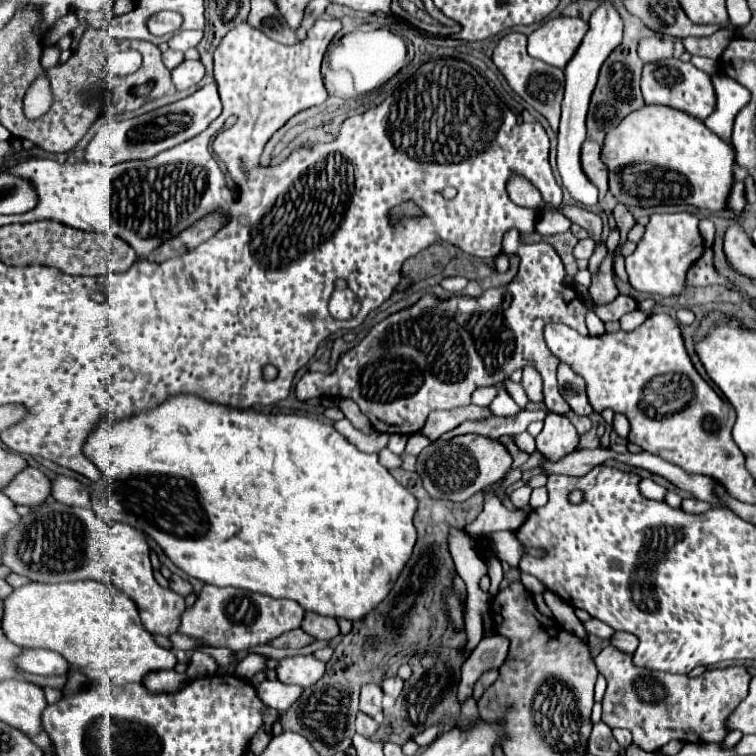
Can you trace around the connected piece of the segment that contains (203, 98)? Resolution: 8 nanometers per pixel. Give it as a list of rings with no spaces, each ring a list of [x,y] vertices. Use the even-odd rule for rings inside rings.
[[[205,85],[193,95],[175,101],[171,105],[165,105],[161,109],[155,109],[151,113],[127,119],[127,121],[109,121],[105,123],[97,135],[89,141],[85,147],[85,161],[89,163],[101,163],[101,165],[117,165],[125,161],[137,161],[137,159],[151,159],[161,151],[167,151],[183,141],[193,139],[203,129],[211,125],[213,119],[221,115],[221,101],[217,93],[217,85]]]

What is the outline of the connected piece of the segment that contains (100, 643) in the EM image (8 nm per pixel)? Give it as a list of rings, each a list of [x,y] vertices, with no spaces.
[[[31,581],[17,587],[3,601],[1,627],[5,637],[19,647],[49,649],[79,667],[111,667],[111,681],[115,685],[139,683],[149,671],[173,669],[177,663],[175,655],[159,647],[153,635],[141,627],[135,603],[115,587],[97,581],[55,585]]]

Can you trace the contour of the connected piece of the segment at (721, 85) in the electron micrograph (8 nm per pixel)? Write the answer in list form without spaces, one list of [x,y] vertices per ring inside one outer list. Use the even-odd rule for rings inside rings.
[[[721,73],[713,75],[713,87],[715,87],[715,93],[717,93],[717,107],[715,107],[713,115],[709,115],[709,119],[705,119],[703,123],[715,135],[719,135],[725,143],[731,143],[733,119],[735,119],[737,111],[741,107],[745,107],[745,103],[749,103],[751,95],[737,81],[729,79]]]

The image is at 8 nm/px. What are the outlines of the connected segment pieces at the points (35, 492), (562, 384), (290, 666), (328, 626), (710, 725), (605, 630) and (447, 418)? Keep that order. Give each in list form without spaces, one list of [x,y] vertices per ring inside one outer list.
[[[25,467],[23,471],[19,471],[15,475],[15,479],[11,479],[1,493],[5,493],[13,503],[19,505],[41,505],[49,499],[51,495],[51,487],[49,487],[49,479],[35,467]]]
[[[561,363],[557,369],[557,381],[559,381],[559,391],[561,391],[563,399],[569,403],[569,407],[577,415],[591,415],[593,413],[593,409],[587,401],[585,381],[581,379],[581,375],[577,375],[569,365]]]
[[[293,655],[281,659],[275,671],[279,681],[307,689],[321,679],[321,675],[325,673],[325,663],[317,661],[313,655]]]
[[[313,613],[305,615],[301,629],[313,635],[315,639],[333,639],[339,635],[339,627],[333,617],[323,617],[323,615],[313,615]]]
[[[607,645],[597,657],[595,665],[599,673],[607,679],[607,693],[603,697],[603,723],[613,727],[623,727],[633,733],[633,743],[643,751],[659,751],[671,739],[683,743],[719,743],[725,739],[725,719],[727,715],[747,697],[751,675],[745,667],[727,667],[727,669],[707,669],[701,677],[691,679],[687,675],[669,675],[663,671],[641,671],[633,665],[631,655]]]
[[[587,619],[583,621],[583,627],[585,627],[585,633],[587,635],[597,635],[601,639],[609,639],[613,635],[613,629],[609,629],[605,623],[597,621],[597,619]]]
[[[469,405],[453,411],[431,411],[421,433],[429,441],[437,441],[443,433],[459,427],[463,421],[475,421],[485,417],[491,417],[491,411],[487,407],[477,407],[477,405]]]

